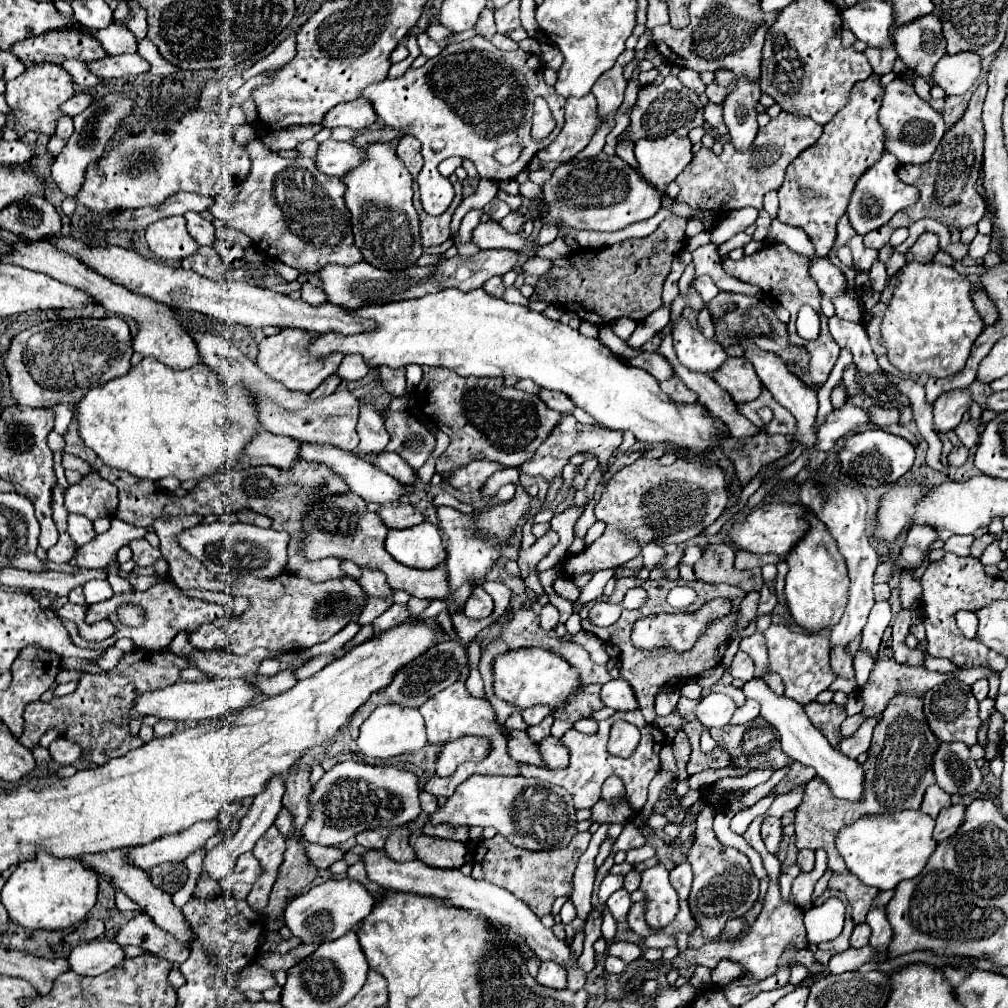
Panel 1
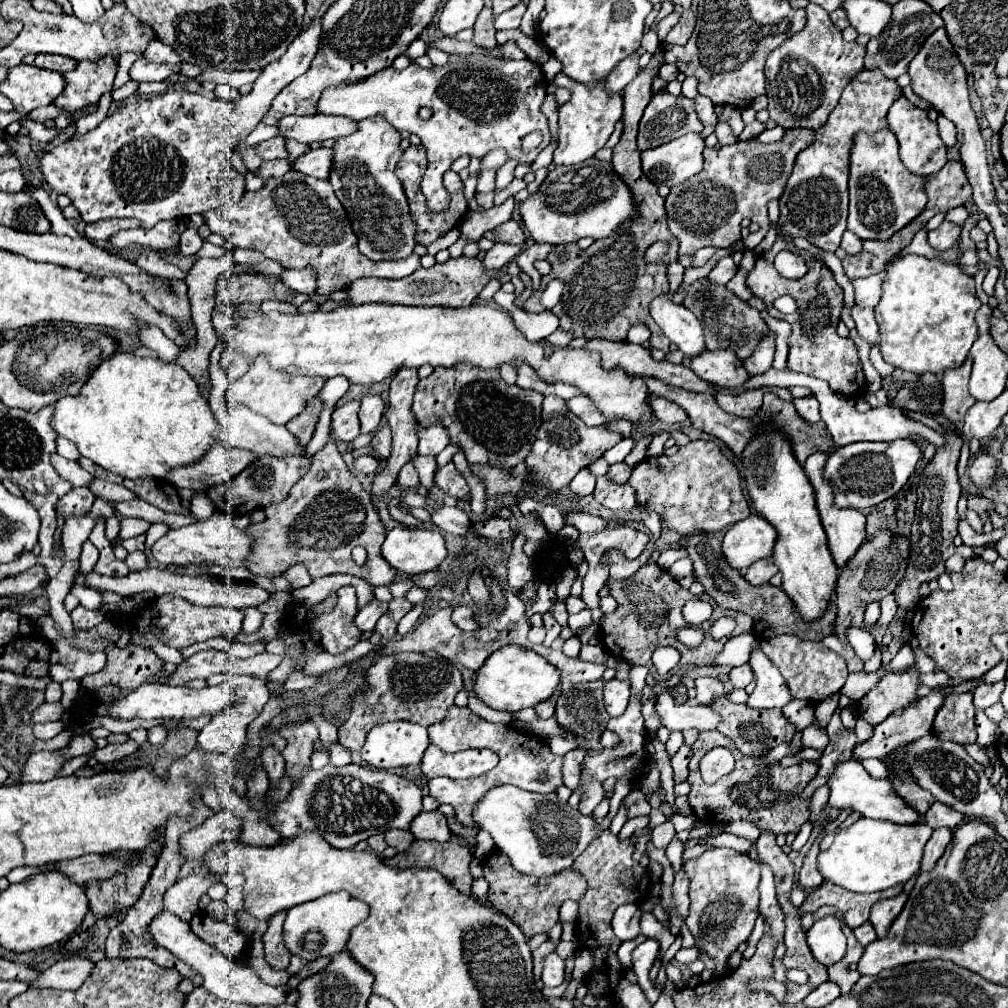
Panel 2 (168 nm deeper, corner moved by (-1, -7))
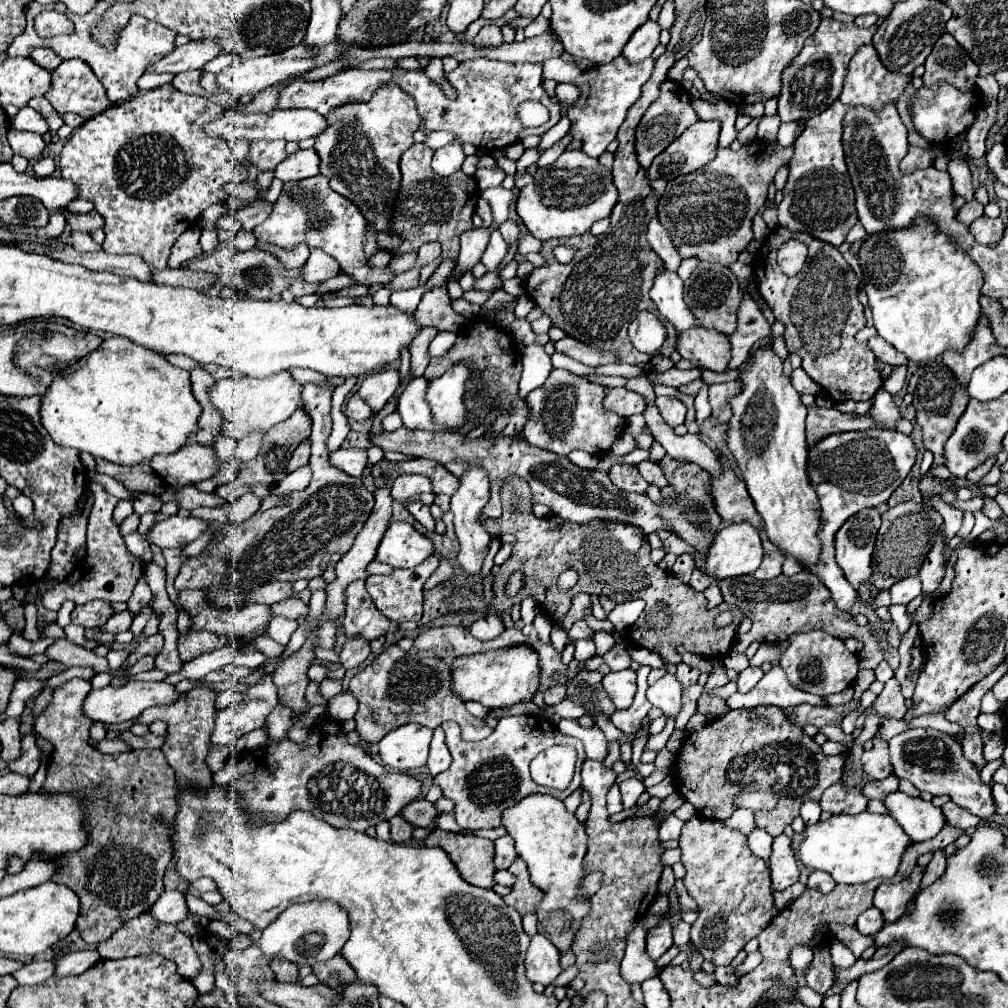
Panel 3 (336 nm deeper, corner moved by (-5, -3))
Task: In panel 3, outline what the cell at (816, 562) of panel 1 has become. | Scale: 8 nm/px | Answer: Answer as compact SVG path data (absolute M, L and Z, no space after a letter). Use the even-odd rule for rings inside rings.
M771 347L749 353L747 365L737 379L741 391L729 399L733 417L727 429L727 447L743 473L747 491L765 523L769 539L785 553L795 557L803 567L819 561L819 497L807 483L807 443L805 415L807 407L793 389L791 379L783 373L783 361Z

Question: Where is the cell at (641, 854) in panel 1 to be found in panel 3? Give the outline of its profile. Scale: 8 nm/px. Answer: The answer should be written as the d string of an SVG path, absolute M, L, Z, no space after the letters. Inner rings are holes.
M669 815L663 823L661 823L661 833L659 833L659 837L661 837L661 841L671 841L671 839L679 839L681 837L681 829L683 829L683 821L681 819L677 819L675 815Z

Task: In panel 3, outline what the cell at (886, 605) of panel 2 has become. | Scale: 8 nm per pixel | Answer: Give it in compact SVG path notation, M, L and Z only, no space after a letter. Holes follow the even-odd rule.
M919 575L901 579L889 591L891 591L891 601L893 603L909 603L917 595L921 595L921 579L919 579Z

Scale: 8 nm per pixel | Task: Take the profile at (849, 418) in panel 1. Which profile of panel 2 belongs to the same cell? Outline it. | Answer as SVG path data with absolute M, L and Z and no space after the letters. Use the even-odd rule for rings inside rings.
M787 369L783 371L767 371L759 377L751 377L747 381L747 389L753 389L753 387L761 387L761 385L777 385L777 387L793 387L793 385L803 385L803 387L809 387L813 391L813 395L817 397L817 401L821 403L821 419L825 421L827 425L827 431L829 435L833 437L833 445L835 449L839 447L845 447L849 443L855 443L855 441L895 441L899 437L909 437L909 435L919 435L921 439L925 439L927 443L935 445L937 449L941 449L947 441L941 433L933 431L931 427L927 425L921 425L921 423L915 423L915 421L909 421L903 417L903 413L899 409L893 409L893 407L877 407L877 409L869 409L867 413L859 413L855 409L855 401L851 397L845 397L841 393L835 393L827 387L827 383L815 379L815 377L807 377L803 373L791 373Z

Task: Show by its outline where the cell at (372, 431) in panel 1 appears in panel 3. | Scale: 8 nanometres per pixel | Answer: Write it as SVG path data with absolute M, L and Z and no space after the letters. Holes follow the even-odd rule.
M383 367L381 371L375 371L363 379L363 383L359 385L359 395L369 403L373 411L379 411L395 393L397 385L399 385L399 369Z

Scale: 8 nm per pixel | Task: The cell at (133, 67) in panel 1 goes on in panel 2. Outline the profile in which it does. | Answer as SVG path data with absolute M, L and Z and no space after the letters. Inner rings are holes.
M141 57L133 63L133 67L129 69L129 75L133 81L165 81L169 75L177 71L179 69L175 65L159 65Z

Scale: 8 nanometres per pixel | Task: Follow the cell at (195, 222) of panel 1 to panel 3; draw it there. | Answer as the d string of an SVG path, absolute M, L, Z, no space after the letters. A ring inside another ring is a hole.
M191 227L191 231L185 231L175 241L167 265L175 269L175 267L183 267L185 261L191 261L191 259L199 257L203 253L203 249L199 245L199 235L201 235L201 229L199 227Z

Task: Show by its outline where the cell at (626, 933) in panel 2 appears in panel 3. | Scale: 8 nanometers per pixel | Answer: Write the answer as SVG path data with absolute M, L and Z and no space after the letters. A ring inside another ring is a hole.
M635 923L631 935L627 935L627 949L625 949L625 959L621 963L621 977L633 985L633 983L643 983L651 975L659 975L657 965L649 959L645 951L645 935L643 927Z

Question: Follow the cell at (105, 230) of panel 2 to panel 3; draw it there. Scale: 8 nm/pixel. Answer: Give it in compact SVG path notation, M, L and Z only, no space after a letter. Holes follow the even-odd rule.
M61 209L61 213L65 215L69 227L73 231L93 231L95 227L103 227L103 217L97 213L97 211L91 211L91 213L83 213L83 215L75 215L67 209Z

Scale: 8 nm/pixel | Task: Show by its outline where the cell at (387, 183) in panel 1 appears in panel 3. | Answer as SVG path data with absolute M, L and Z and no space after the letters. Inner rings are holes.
M385 83L381 85L369 101L349 101L343 103L341 107L335 107L327 117L327 129L321 131L315 137L313 149L317 151L321 163L319 163L319 173L325 175L331 181L331 189L353 201L359 211L365 215L367 223L375 227L379 235L379 249L383 251L393 251L401 239L389 235L391 227L391 213L393 213L393 197L399 191L401 183L401 173L399 173L399 159L407 147L413 145L413 133L421 127L421 115L415 107L415 101L409 93L405 93L397 83Z

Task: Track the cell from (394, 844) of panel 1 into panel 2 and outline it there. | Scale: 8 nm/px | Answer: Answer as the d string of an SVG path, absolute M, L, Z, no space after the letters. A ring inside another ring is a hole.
M391 829L385 833L385 841L389 847L393 847L395 851L405 851L409 849L409 845L415 841L415 837L411 835L411 831L403 831L403 829Z

